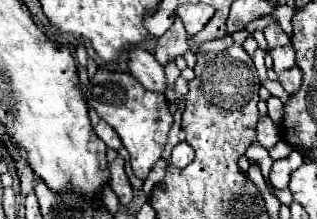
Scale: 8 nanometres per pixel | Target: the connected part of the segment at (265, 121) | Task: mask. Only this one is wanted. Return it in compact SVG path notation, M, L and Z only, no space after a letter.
M262 116L258 120L258 142L264 148L272 148L278 140L280 140L280 128L268 116Z

